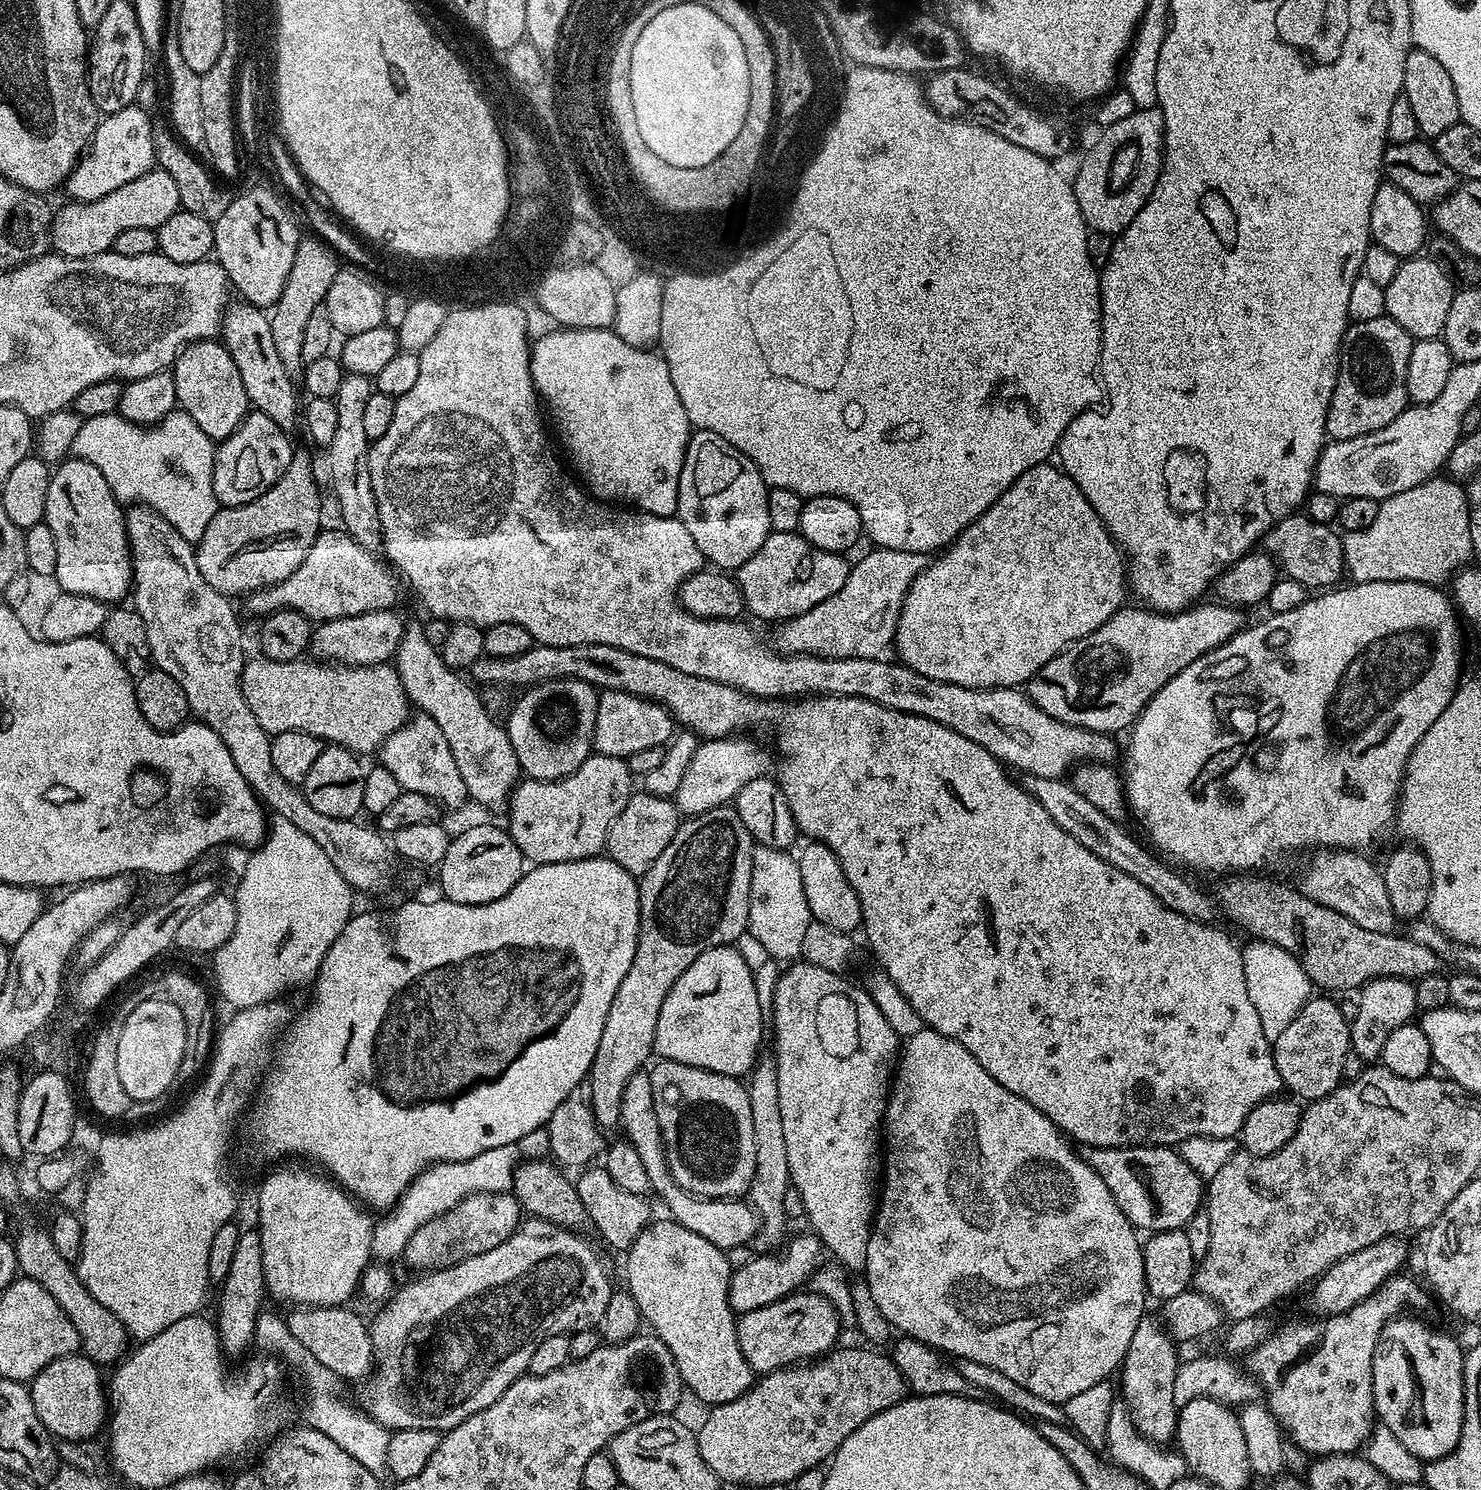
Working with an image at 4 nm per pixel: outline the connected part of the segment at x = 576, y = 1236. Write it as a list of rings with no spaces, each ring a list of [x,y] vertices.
[[[528,1218],[521,1223],[520,1227],[513,1232],[502,1246],[494,1246],[494,1250],[486,1250],[486,1254],[478,1254],[466,1258],[449,1268],[437,1268],[435,1272],[425,1272],[417,1275],[417,1280],[412,1280],[409,1284],[404,1284],[395,1289],[392,1295],[387,1297],[379,1305],[380,1313],[373,1320],[370,1320],[370,1331],[372,1333],[372,1359],[374,1361],[374,1371],[367,1377],[364,1389],[360,1392],[359,1407],[368,1416],[378,1421],[384,1428],[395,1430],[397,1428],[421,1428],[422,1430],[434,1430],[441,1434],[449,1432],[454,1426],[466,1422],[478,1410],[486,1410],[511,1384],[525,1375],[530,1362],[530,1354],[542,1346],[542,1342],[551,1336],[563,1336],[574,1332],[581,1332],[587,1328],[596,1328],[600,1323],[602,1314],[606,1314],[606,1306],[610,1302],[614,1285],[608,1277],[608,1268],[600,1261],[598,1253],[592,1249],[592,1244],[579,1232],[572,1231],[571,1228],[560,1228],[549,1220],[537,1220]]]

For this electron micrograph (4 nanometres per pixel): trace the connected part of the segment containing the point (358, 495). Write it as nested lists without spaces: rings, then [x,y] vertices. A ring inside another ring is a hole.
[[[345,375],[342,386],[338,386],[335,401],[338,406],[338,427],[332,441],[326,446],[328,452],[328,480],[332,483],[332,492],[336,495],[336,504],[340,507],[340,520],[343,531],[348,533],[358,546],[376,552],[384,543],[380,532],[378,506],[374,498],[374,488],[370,486],[370,466],[368,450],[370,441],[366,438],[363,425],[363,410],[366,398],[374,391],[374,384],[367,376]]]

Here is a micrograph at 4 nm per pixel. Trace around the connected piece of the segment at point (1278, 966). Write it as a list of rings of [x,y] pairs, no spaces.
[[[1253,939],[1252,944],[1244,944],[1242,966],[1246,970],[1246,990],[1250,990],[1250,1002],[1254,1002],[1254,1010],[1258,1010],[1258,1018],[1262,1018],[1262,1030],[1271,1042],[1294,1022],[1298,1010],[1306,1006],[1313,995],[1314,985],[1306,970],[1282,946],[1271,944],[1265,940]]]

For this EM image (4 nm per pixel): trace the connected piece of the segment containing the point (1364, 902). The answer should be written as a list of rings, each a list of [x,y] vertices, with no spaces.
[[[1316,850],[1311,853],[1312,861],[1300,872],[1298,887],[1302,895],[1338,910],[1350,922],[1358,922],[1366,930],[1392,932],[1398,918],[1394,906],[1390,906],[1390,894],[1386,894],[1383,871],[1356,850]]]

